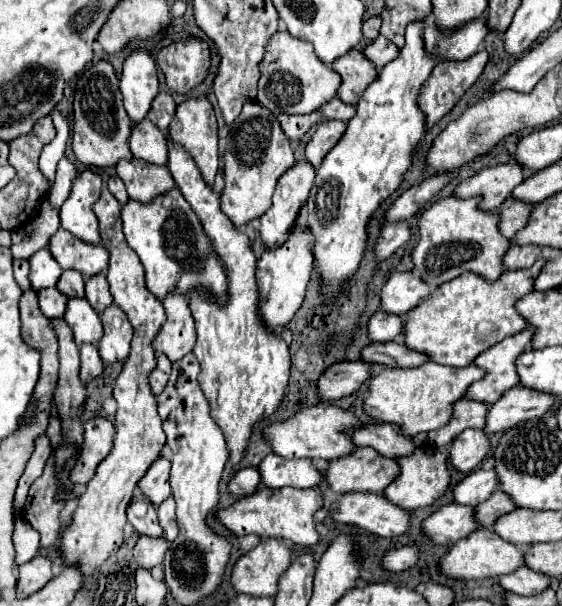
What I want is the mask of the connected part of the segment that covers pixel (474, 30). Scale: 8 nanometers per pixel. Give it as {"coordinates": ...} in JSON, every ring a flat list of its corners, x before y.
{"coordinates":[[430,16,424,26,424,48,438,60,466,60,478,52,482,40,486,38,488,28,484,28,484,20,472,20,472,24,446,34,440,32]]}

